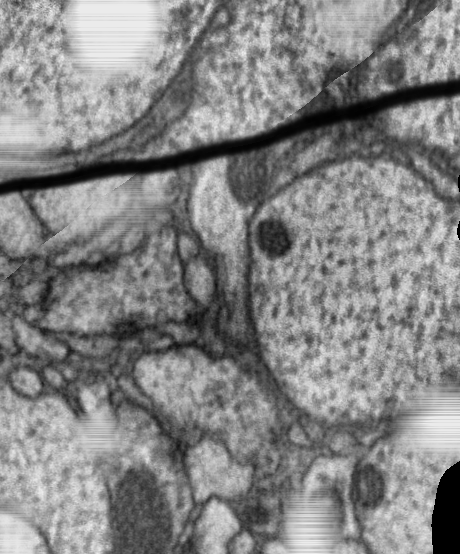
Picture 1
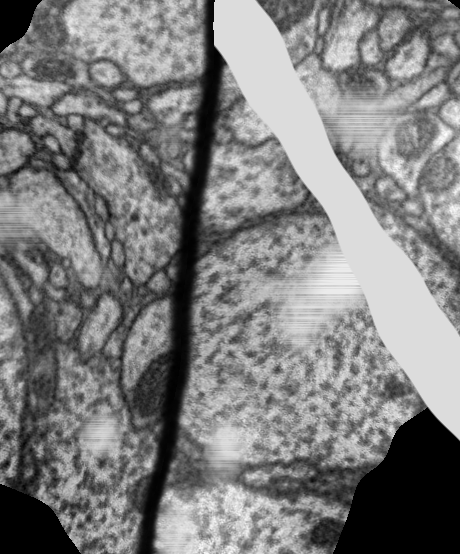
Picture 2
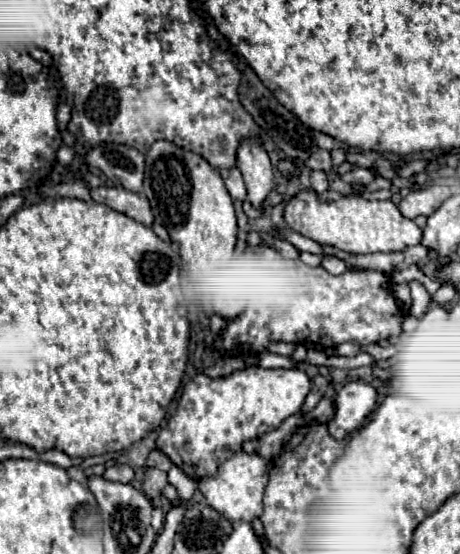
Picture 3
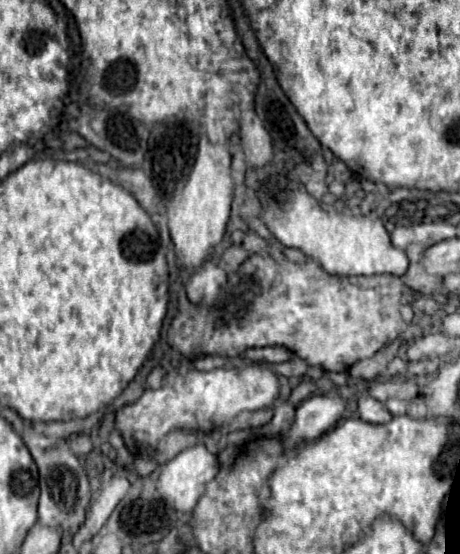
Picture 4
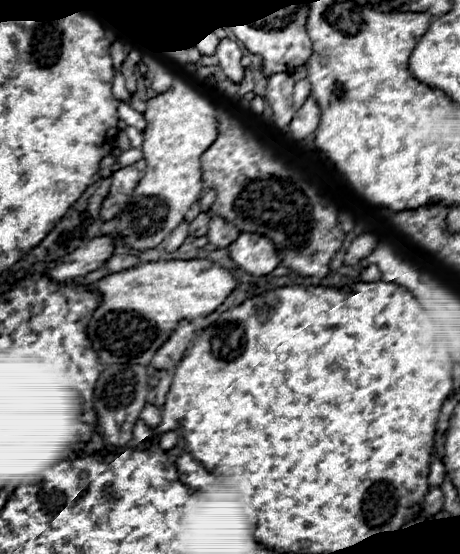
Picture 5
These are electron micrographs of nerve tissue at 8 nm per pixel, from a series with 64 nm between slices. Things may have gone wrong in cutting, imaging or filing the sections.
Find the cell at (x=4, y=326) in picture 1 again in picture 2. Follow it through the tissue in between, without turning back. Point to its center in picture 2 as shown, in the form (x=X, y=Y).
(x=36, y=92)

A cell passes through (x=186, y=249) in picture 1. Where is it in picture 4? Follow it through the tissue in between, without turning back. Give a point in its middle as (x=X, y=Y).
(x=233, y=259)

